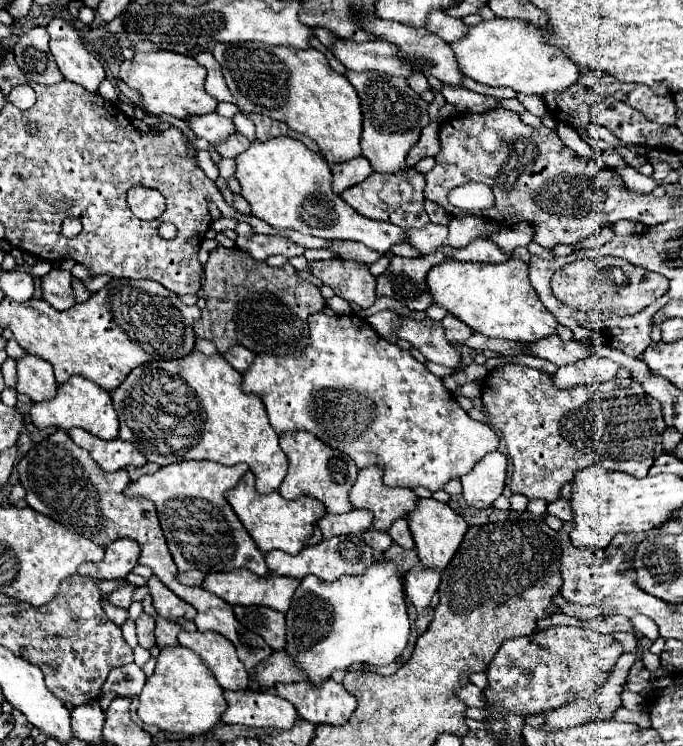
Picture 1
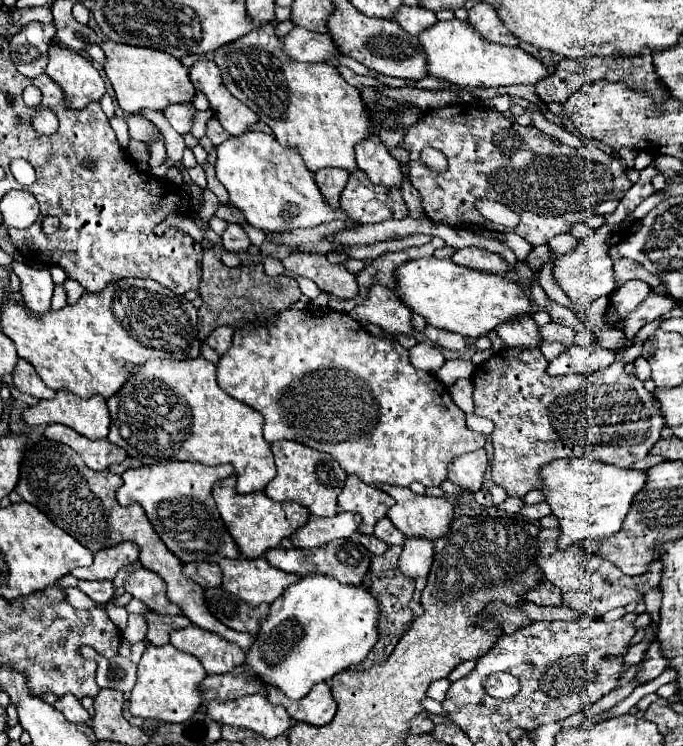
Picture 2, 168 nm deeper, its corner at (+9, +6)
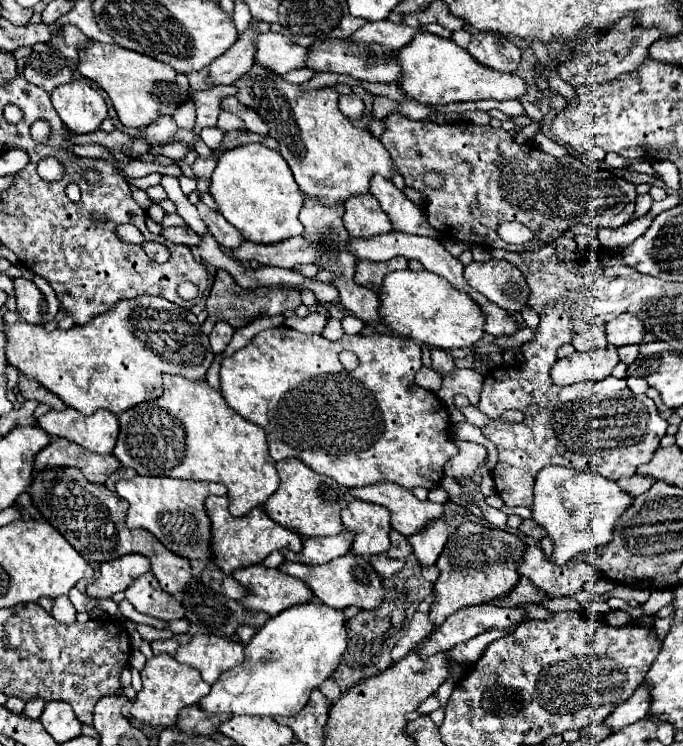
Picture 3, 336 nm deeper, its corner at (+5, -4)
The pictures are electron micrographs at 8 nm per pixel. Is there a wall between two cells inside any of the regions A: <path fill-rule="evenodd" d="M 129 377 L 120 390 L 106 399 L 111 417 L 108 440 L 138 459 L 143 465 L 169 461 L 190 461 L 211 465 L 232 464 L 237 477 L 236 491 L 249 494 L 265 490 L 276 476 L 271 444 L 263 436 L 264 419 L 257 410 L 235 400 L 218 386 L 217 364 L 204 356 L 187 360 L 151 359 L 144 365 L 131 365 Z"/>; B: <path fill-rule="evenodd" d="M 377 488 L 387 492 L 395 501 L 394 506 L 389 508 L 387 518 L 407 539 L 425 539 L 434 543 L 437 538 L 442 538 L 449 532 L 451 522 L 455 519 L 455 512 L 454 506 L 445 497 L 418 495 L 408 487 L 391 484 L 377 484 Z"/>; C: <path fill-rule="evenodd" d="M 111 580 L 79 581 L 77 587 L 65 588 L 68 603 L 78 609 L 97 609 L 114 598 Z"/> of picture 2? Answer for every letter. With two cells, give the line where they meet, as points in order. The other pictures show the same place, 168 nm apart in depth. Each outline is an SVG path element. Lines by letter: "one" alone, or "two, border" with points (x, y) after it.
A: one
B: one
C: two, border (77, 587), (84, 591), (98, 606)

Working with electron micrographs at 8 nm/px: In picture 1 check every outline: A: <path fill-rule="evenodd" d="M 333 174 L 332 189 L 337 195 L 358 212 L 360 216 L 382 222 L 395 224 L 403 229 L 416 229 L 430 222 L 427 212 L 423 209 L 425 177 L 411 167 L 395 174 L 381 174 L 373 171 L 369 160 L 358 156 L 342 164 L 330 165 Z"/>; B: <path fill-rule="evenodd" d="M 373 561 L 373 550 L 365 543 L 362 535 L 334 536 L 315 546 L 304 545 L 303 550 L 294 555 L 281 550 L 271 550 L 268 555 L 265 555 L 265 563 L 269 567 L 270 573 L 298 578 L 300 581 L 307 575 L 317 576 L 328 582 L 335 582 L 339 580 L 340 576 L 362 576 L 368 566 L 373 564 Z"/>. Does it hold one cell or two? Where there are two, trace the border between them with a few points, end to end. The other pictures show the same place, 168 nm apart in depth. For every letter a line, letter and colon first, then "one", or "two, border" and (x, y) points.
A: two, border (373, 171), (361, 181), (347, 187), (339, 194)
B: one

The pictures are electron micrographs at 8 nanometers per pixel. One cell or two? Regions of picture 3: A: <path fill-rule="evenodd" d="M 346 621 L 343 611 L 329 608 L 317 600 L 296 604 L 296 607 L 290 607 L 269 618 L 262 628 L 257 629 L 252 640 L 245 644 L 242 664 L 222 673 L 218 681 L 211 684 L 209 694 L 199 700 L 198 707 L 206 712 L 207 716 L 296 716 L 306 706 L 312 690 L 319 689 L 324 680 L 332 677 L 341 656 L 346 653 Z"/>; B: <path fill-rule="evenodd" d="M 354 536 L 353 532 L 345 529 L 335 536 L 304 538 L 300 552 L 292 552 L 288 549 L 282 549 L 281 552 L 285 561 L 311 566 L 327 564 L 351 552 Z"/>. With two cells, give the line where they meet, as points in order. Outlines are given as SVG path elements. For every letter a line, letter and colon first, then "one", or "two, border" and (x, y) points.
A: one
B: one

